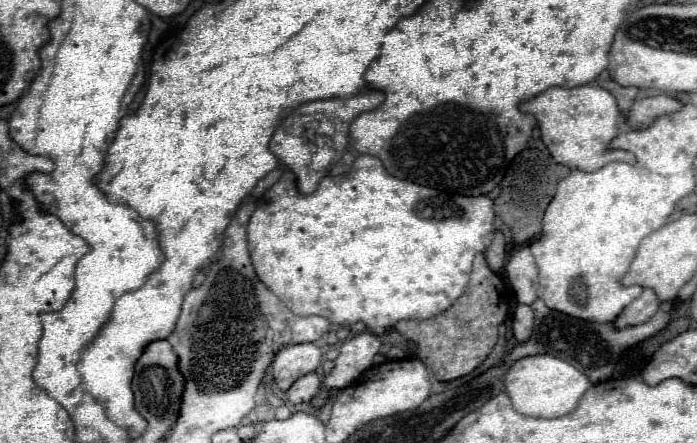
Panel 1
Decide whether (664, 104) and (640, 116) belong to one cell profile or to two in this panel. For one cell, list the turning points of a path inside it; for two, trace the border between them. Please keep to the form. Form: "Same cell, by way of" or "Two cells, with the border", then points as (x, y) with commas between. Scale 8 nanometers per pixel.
Same cell, by way of (652, 113)

